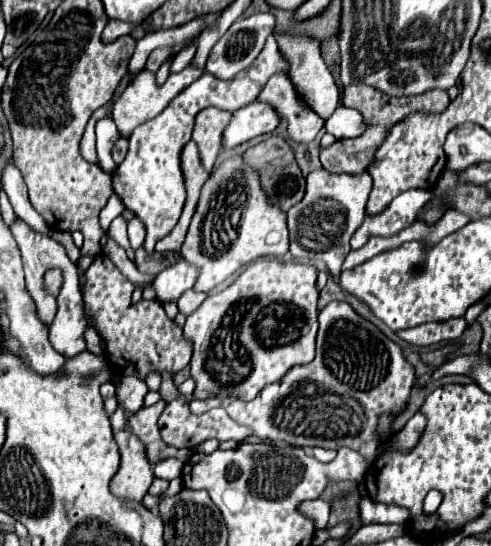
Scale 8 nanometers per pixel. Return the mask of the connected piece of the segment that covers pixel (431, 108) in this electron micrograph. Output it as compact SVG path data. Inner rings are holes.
M350 85L350 87L346 87L346 93L344 93L344 105L354 107L364 115L366 131L356 139L336 141L332 147L322 149L320 161L328 173L364 173L370 167L374 153L380 149L380 145L386 141L390 129L398 121L406 119L410 113L440 113L448 107L448 103L450 103L448 93L440 91L440 89L436 89L432 93L422 93L420 97L390 99L390 97L384 97L384 93L380 93L378 89L372 89L368 85Z

